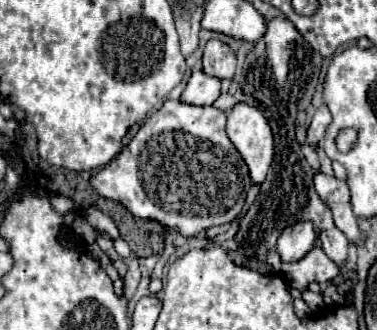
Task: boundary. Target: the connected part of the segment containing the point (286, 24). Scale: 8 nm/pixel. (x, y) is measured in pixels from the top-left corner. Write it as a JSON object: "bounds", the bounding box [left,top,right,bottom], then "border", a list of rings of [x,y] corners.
{"bounds":[237,18,349,270],"border":[[[287,18],[267,20],[265,34],[255,42],[255,48],[249,52],[243,64],[243,102],[261,108],[275,136],[275,160],[269,168],[265,184],[261,184],[257,200],[241,220],[241,228],[237,232],[239,248],[245,256],[243,264],[249,264],[251,268],[257,266],[257,270],[265,270],[265,254],[275,248],[279,232],[295,224],[295,220],[311,220],[319,230],[323,230],[321,244],[325,254],[339,268],[347,264],[349,242],[341,232],[337,232],[337,228],[333,228],[333,220],[329,220],[329,208],[321,204],[321,198],[313,188],[313,168],[305,162],[299,150],[299,142],[295,140],[295,114],[309,106],[321,66],[323,58],[311,48],[309,42],[305,42],[305,38]]]}

